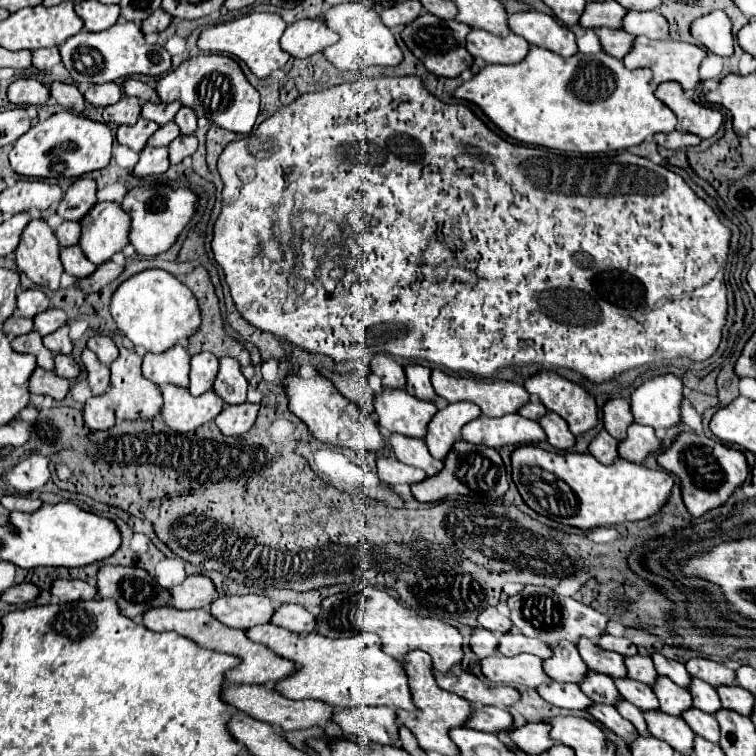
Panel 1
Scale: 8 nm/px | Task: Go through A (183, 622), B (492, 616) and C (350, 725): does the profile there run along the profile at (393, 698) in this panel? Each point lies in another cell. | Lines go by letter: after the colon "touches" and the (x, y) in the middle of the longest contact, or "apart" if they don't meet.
A: touches (275, 653)
B: apart
C: touches (367, 705)

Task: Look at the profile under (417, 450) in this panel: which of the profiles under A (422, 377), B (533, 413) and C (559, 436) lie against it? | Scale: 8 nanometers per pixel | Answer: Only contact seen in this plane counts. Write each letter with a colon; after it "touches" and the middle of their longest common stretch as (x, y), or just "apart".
A: apart
B: apart
C: apart

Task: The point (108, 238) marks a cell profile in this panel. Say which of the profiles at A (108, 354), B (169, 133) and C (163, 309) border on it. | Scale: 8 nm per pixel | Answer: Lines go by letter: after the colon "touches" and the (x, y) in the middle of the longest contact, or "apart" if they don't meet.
A: apart
B: apart
C: apart

